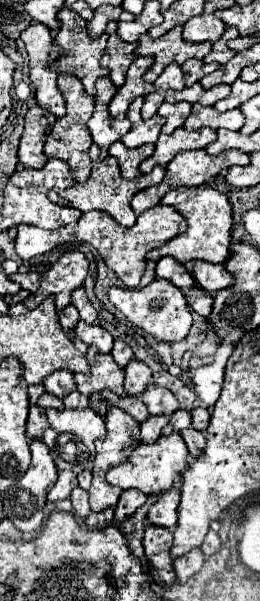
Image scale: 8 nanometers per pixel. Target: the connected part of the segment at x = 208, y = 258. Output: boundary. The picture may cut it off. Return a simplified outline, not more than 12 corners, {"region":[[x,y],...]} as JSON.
{"region":[[207,184],[167,192],[161,204],[189,222],[147,260],[223,264],[231,256],[229,198]]}

